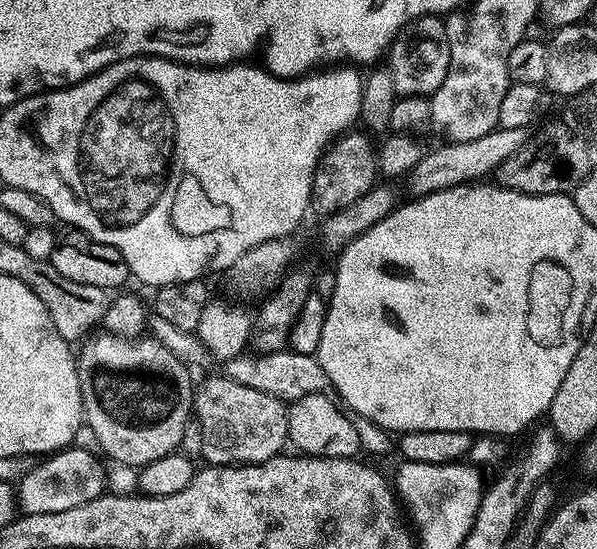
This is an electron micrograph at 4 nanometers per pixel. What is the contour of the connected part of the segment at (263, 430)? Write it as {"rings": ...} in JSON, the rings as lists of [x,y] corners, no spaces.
{"rings":[[[223,373],[205,380],[200,387],[198,384],[193,391],[193,413],[202,427],[202,458],[211,465],[264,463],[275,458],[289,443],[287,438],[287,430],[289,429],[287,408],[288,404],[284,400],[269,397],[269,393],[261,393],[261,389],[249,389],[249,385],[237,385],[235,379],[229,379]]]}

